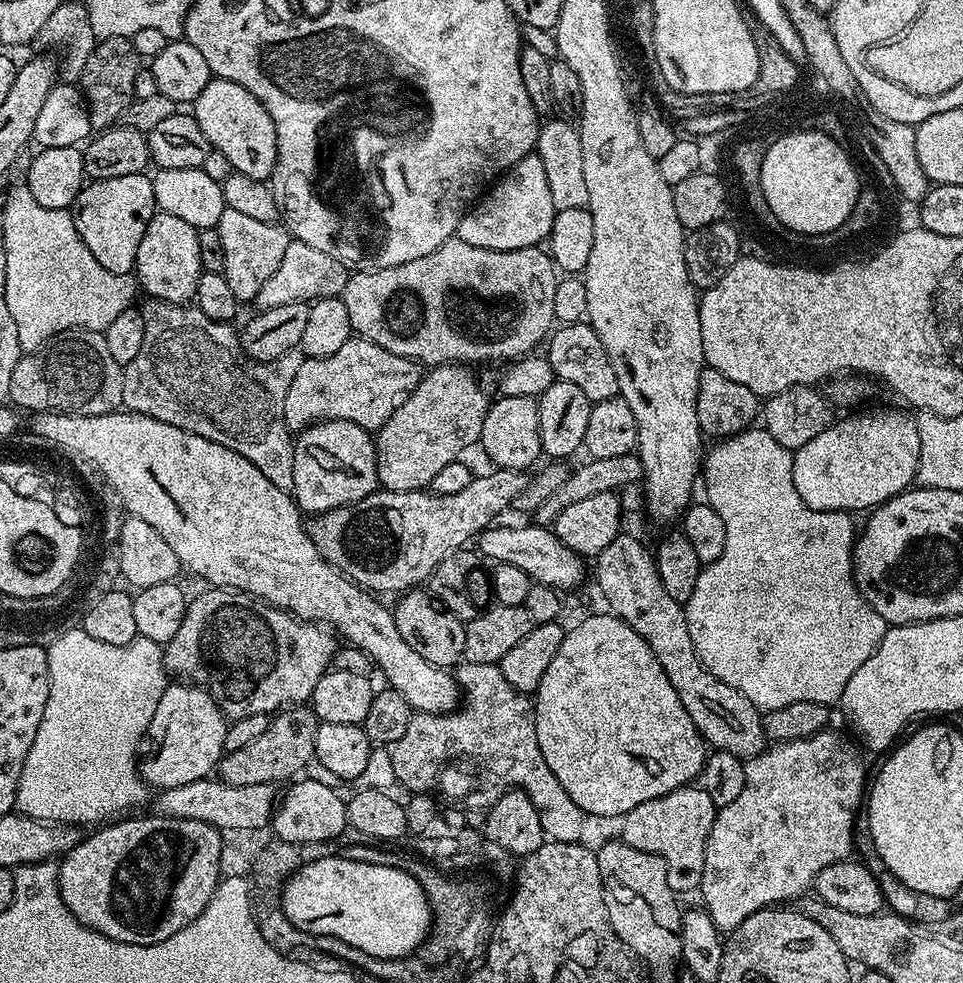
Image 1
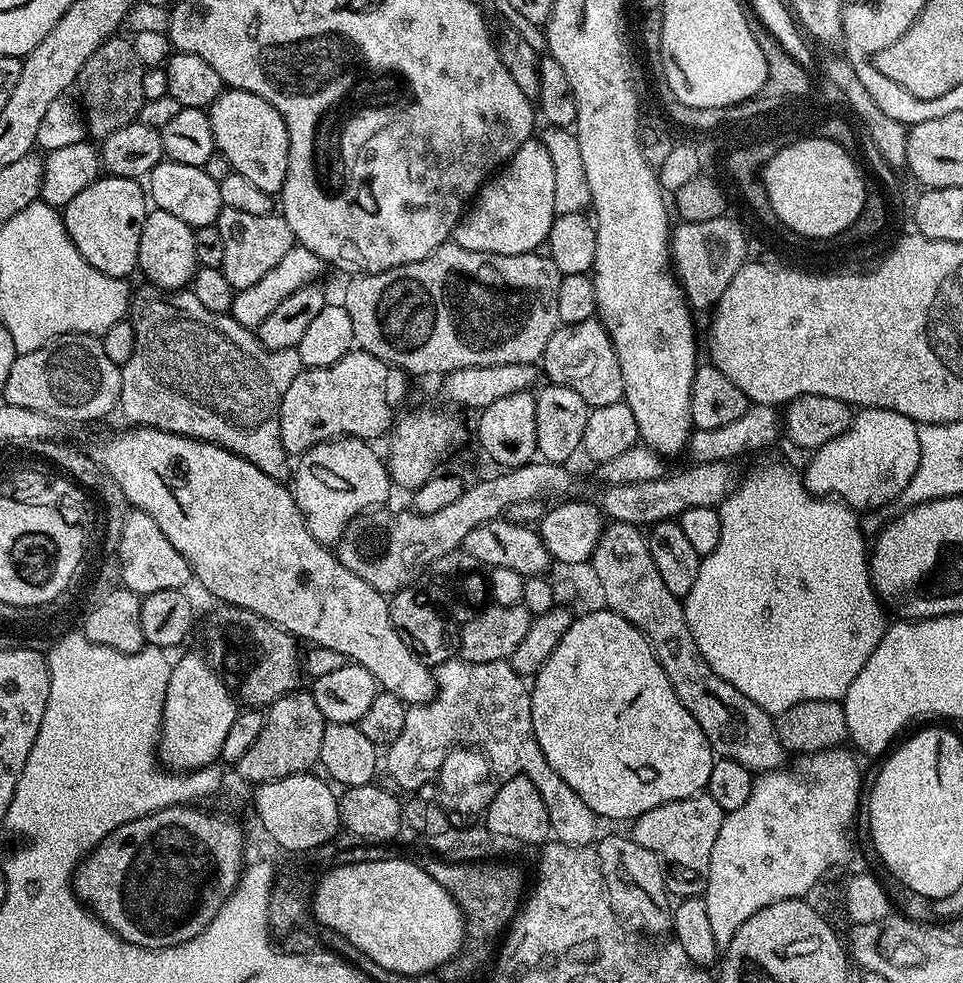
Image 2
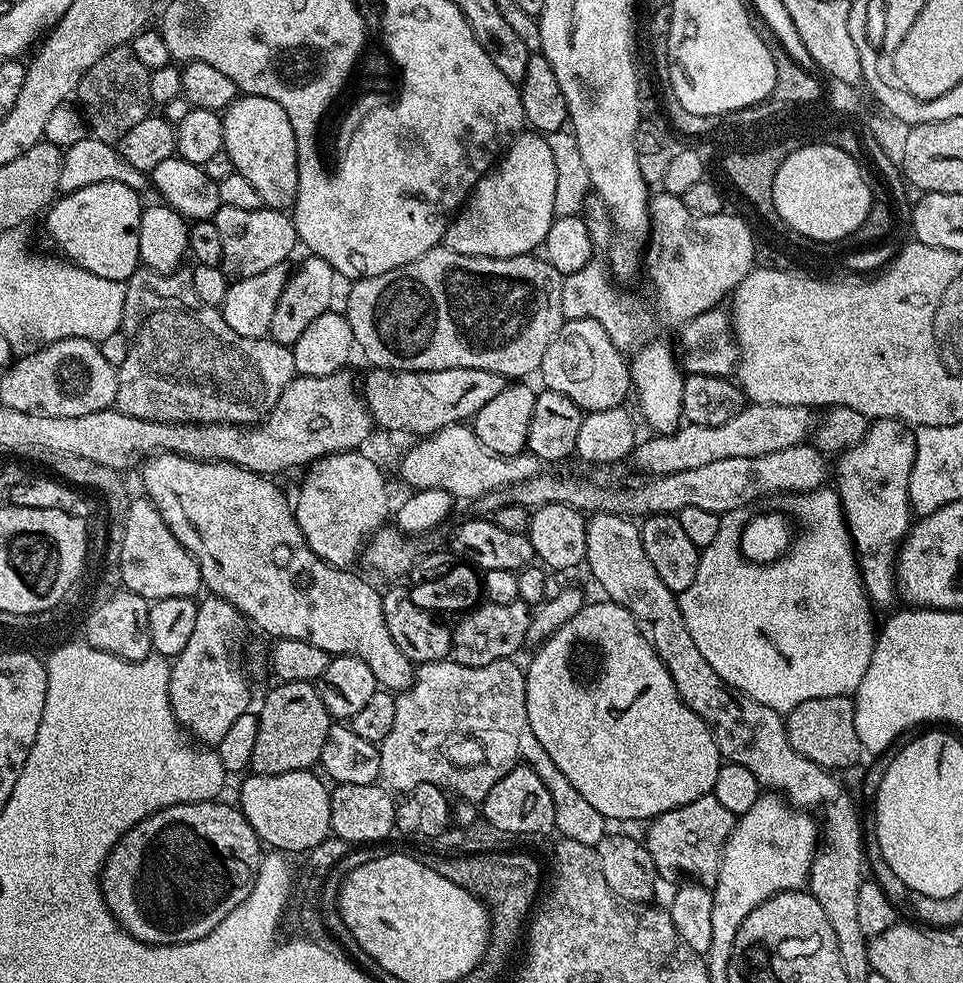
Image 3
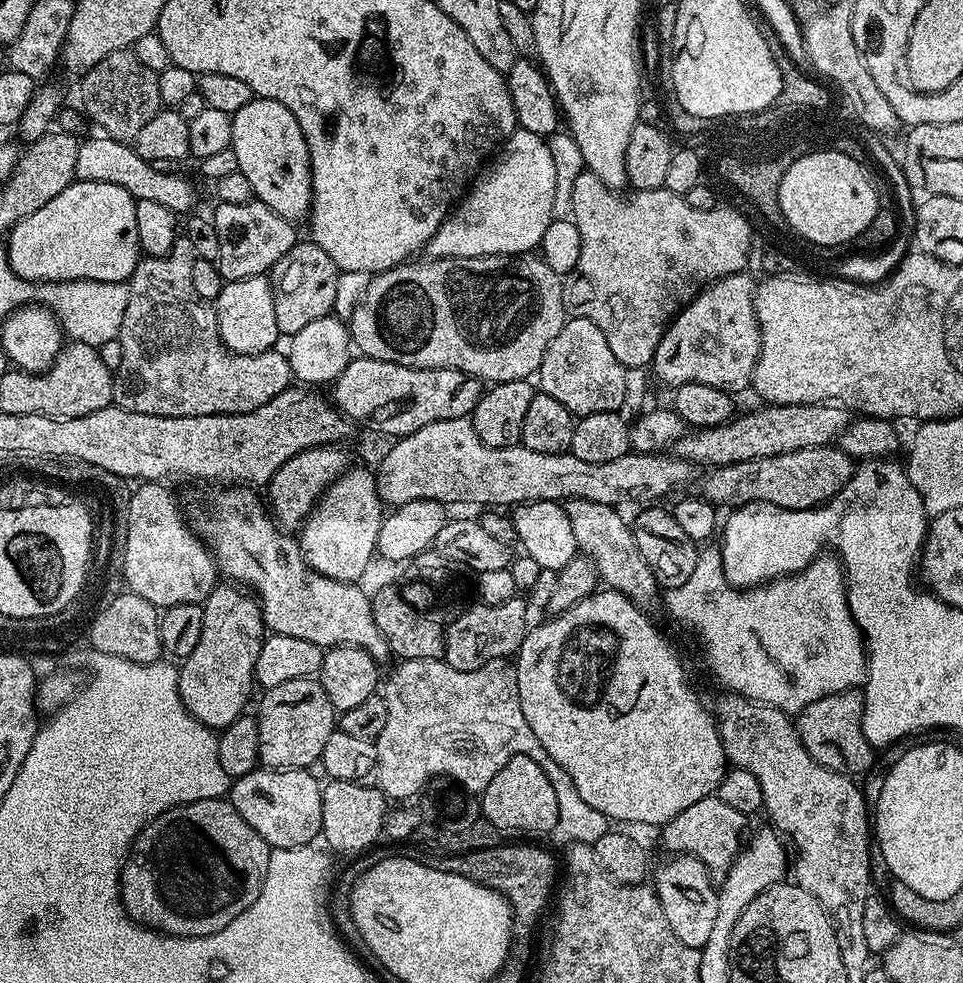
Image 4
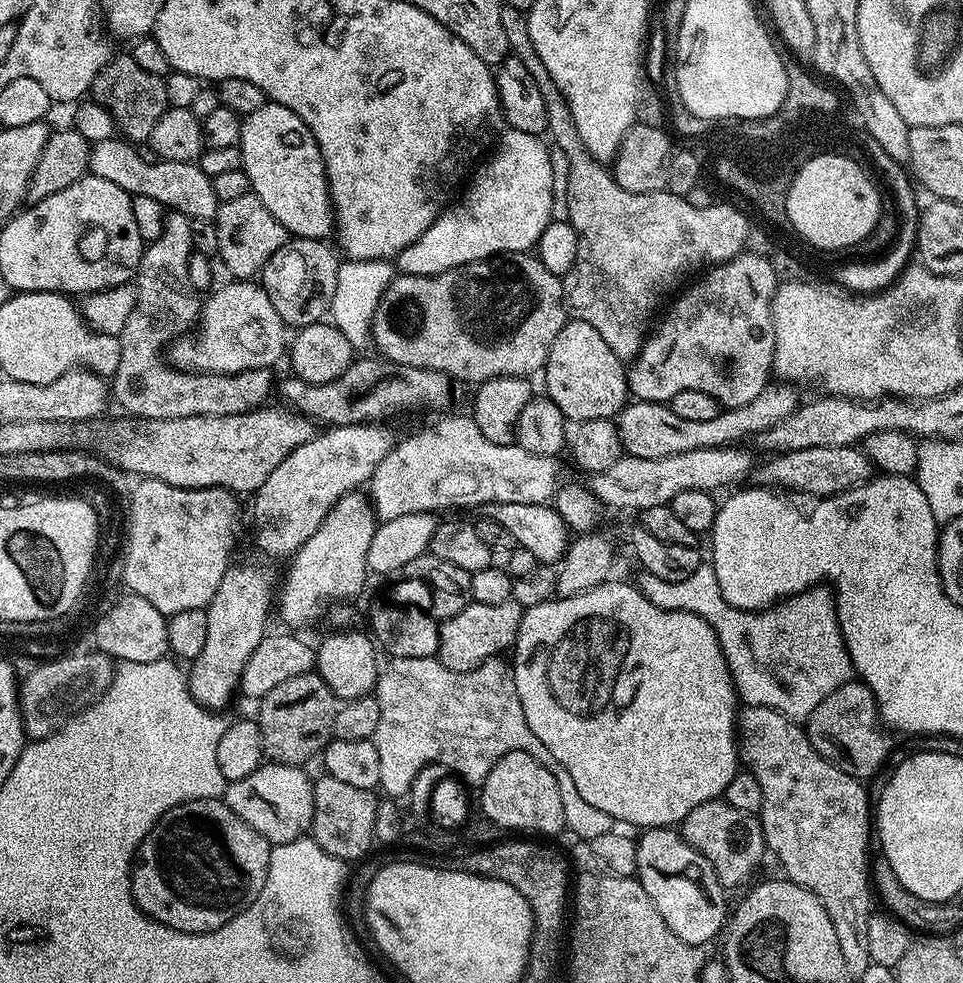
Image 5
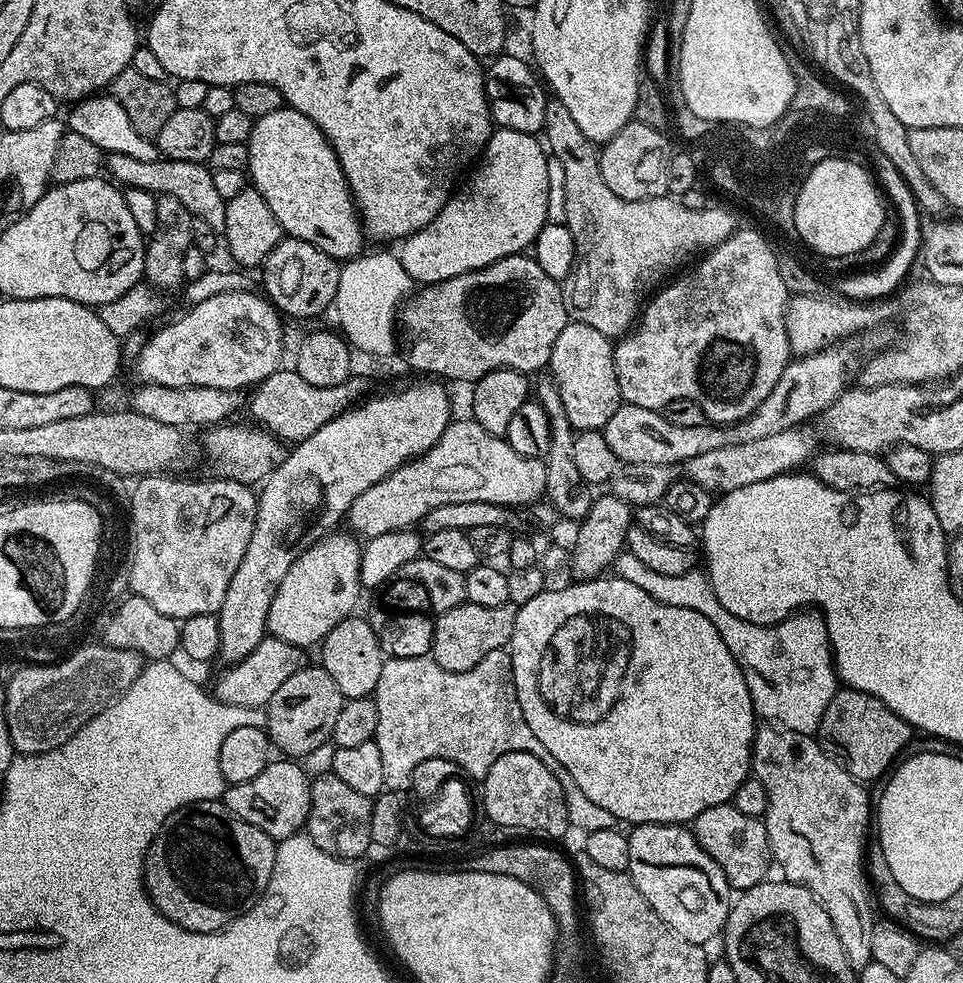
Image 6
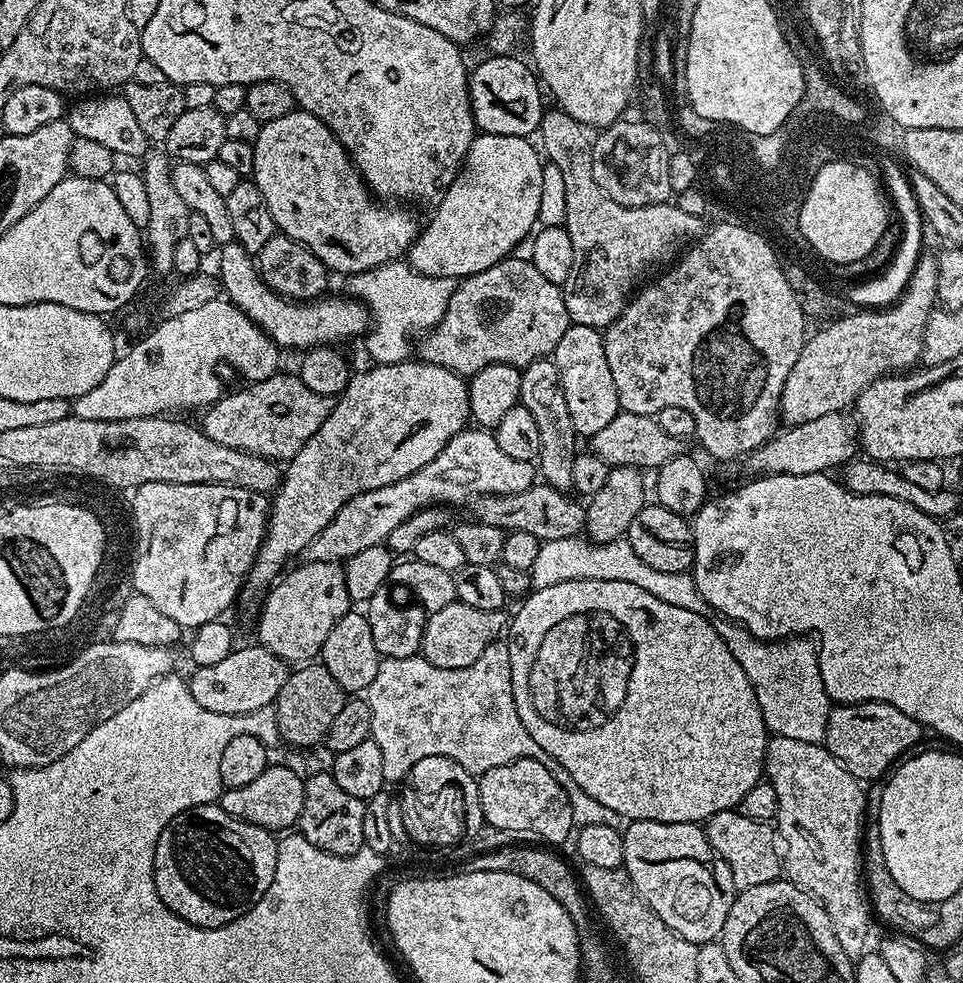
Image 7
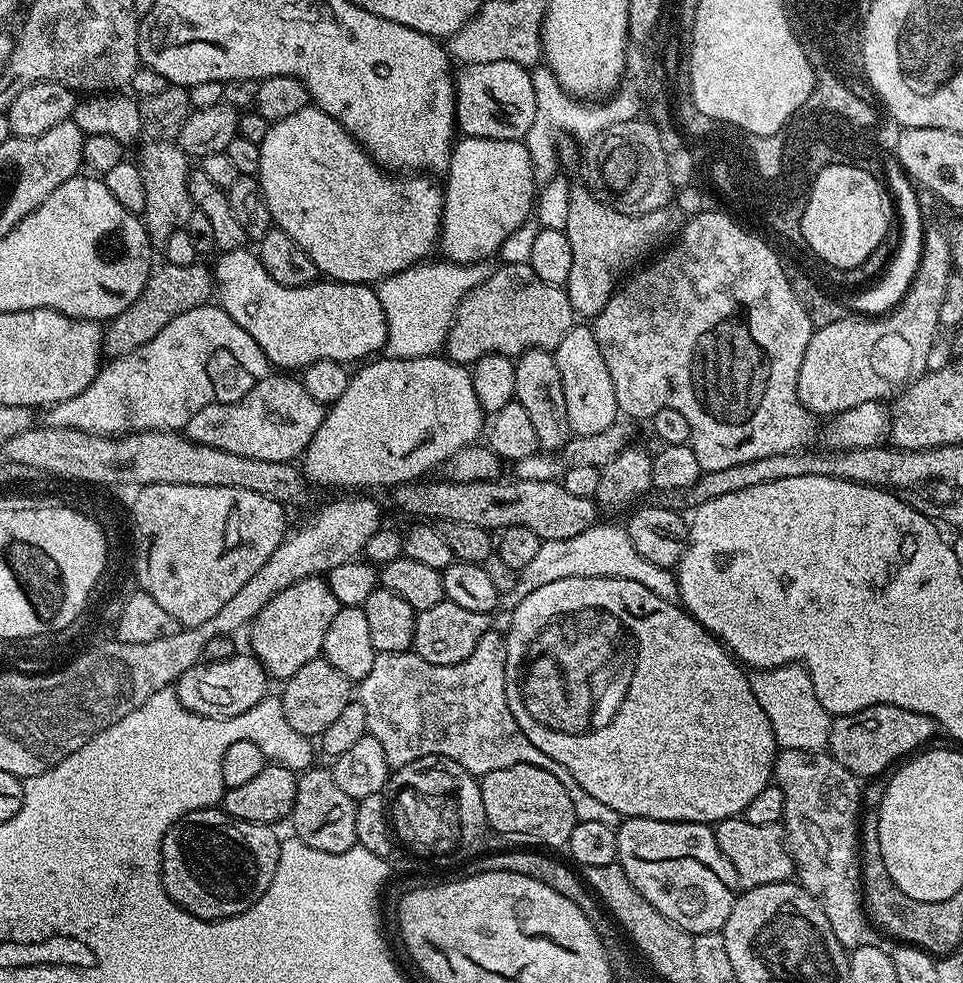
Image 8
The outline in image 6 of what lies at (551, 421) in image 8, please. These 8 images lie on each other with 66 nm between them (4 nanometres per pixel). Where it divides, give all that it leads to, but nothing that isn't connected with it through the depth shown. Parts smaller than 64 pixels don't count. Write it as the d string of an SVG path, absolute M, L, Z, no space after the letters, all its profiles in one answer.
M544 374L540 378L541 380L537 384L535 381L534 384L534 399L542 406L542 410L546 410L550 422L550 446L542 458L546 466L546 500L563 519L565 516L568 520L579 522L590 510L594 492L584 481L582 474L578 474L574 462L574 442L577 431L573 428L570 418L566 418L566 406L562 406L562 396L558 394L558 386L552 380L551 375Z

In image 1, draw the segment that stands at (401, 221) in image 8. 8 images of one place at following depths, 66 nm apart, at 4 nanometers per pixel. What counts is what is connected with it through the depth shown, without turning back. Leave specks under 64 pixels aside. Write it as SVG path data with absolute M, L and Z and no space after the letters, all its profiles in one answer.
M214 78L206 90L202 90L202 94L192 101L190 115L196 119L198 126L202 126L202 134L206 134L209 145L230 158L233 170L255 180L267 181L271 177L278 158L274 118L270 118L266 106L262 106L262 102L258 102L246 86Z

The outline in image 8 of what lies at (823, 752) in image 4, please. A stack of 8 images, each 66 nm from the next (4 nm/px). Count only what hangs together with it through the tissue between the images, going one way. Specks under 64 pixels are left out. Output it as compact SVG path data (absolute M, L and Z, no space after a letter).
M875 704L835 717L828 735L827 751L839 764L846 766L846 770L850 770L853 776L876 778L887 773L897 762L919 753L935 732L938 732L938 725L926 714L918 714L914 710L906 710L893 704Z

